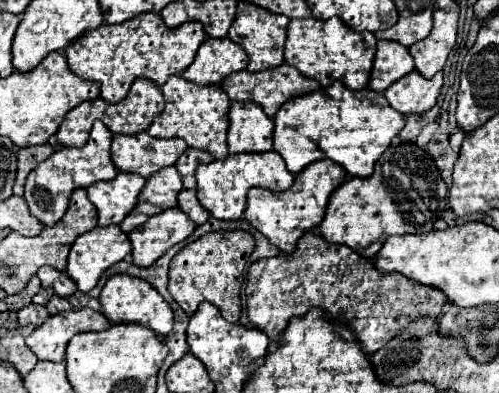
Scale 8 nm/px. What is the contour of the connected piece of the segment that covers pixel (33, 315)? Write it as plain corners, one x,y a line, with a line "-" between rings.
29,303
21,311
17,311
17,317
19,317
19,325
21,327
25,327
25,325
43,325
45,319
49,317
49,313
47,313
45,305

